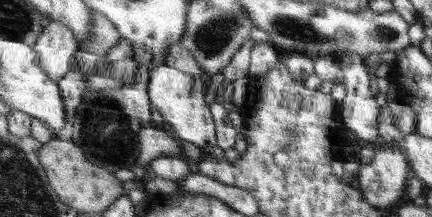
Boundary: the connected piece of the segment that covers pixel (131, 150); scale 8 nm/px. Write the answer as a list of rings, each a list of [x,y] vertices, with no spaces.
[[[136,63],[137,71],[134,82],[123,85],[119,90],[87,90],[81,98],[81,104],[75,108],[75,116],[67,121],[67,128],[56,134],[58,139],[71,140],[83,150],[86,159],[95,166],[115,173],[117,170],[129,169],[137,164],[139,153],[139,132],[150,127],[151,104],[148,96],[151,65]]]

